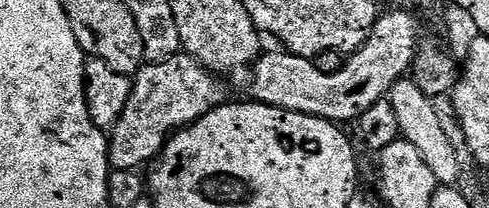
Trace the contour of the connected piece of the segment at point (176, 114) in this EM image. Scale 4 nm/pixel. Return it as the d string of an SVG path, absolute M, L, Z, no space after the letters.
M182 52L174 54L167 62L153 62L144 65L139 73L134 75L129 104L125 104L125 112L117 120L117 124L109 131L107 156L111 170L139 170L154 162L156 156L163 150L168 138L185 126L192 126L198 118L203 118L211 110L224 105L228 101L227 86L222 77L206 70L196 58Z

